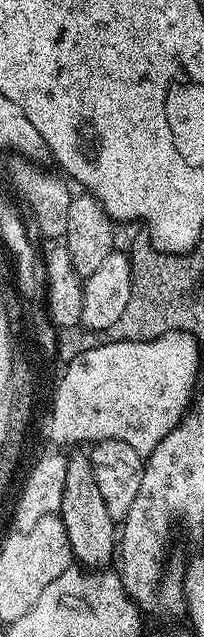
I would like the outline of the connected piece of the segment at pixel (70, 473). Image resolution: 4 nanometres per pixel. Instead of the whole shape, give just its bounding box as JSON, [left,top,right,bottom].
[58,454,117,569]

